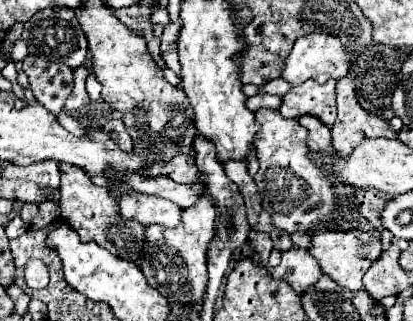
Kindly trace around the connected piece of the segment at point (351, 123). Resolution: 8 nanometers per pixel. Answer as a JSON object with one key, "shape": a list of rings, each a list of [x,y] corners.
{"shape":[[[354,76],[340,78],[336,84],[338,92],[338,118],[332,126],[332,144],[338,154],[350,154],[352,146],[356,146],[362,138],[376,136],[396,136],[390,130],[388,120],[368,114],[360,108],[354,94]]]}

